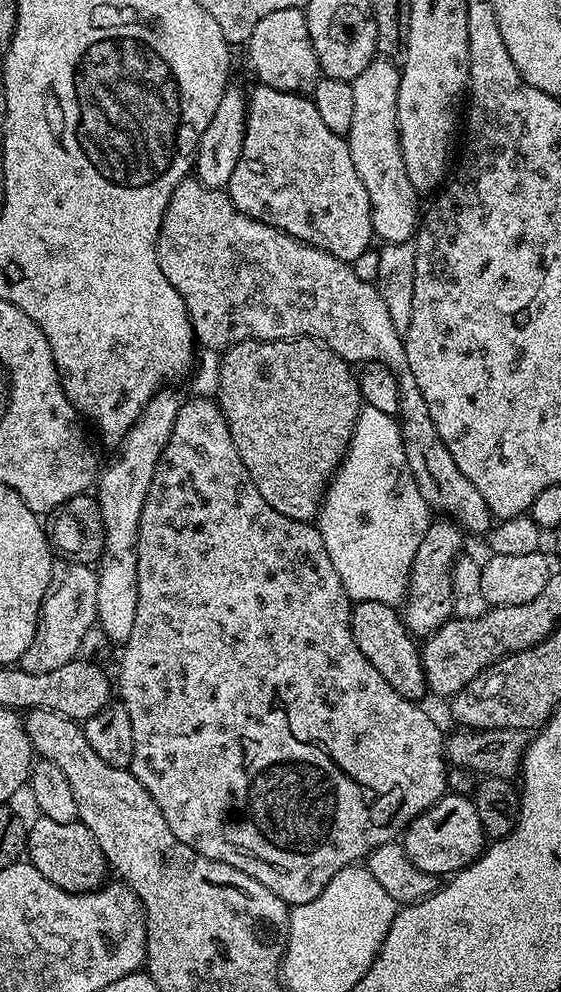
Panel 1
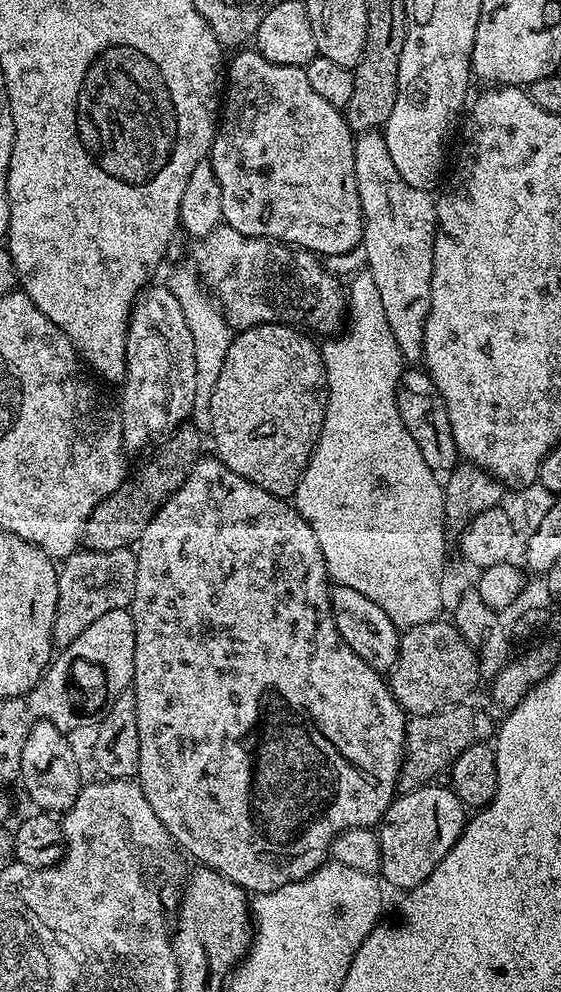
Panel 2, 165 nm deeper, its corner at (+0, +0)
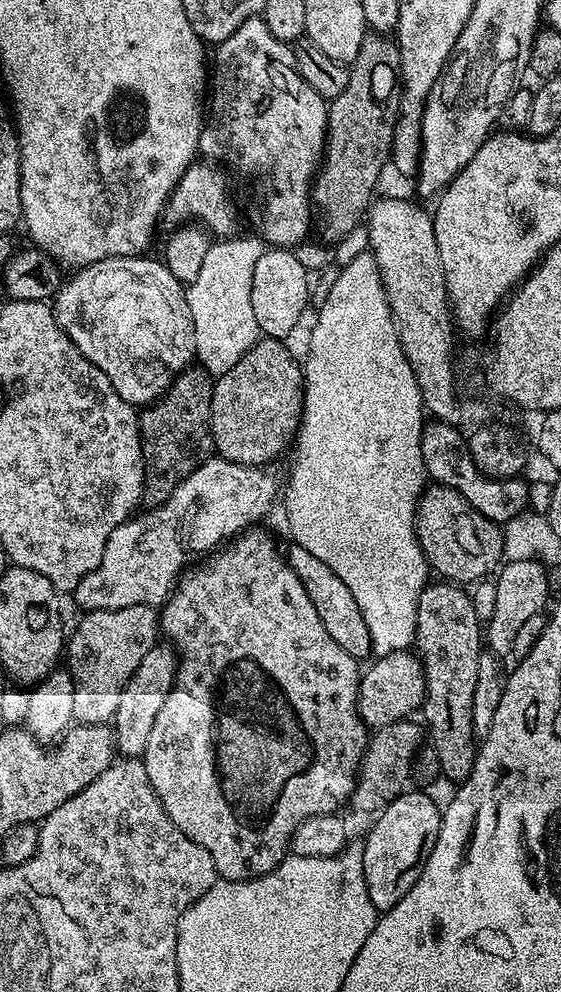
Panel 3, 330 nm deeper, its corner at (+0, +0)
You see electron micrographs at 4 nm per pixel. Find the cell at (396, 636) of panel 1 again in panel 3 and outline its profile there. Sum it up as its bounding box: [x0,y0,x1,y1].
[286,543,373,662]

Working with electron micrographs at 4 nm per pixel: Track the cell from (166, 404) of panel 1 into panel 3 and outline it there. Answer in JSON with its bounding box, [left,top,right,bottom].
[52,255,197,406]

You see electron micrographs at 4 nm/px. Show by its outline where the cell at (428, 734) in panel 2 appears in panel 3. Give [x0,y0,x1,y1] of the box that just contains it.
[351,718,422,814]

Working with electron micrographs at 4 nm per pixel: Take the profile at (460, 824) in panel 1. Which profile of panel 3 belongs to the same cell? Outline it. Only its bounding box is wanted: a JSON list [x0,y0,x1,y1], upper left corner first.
[362,790,441,913]

